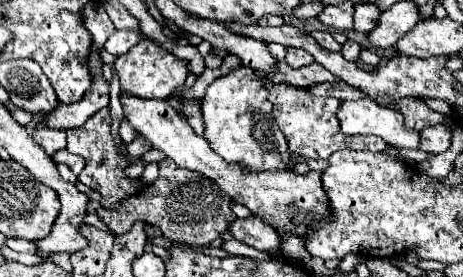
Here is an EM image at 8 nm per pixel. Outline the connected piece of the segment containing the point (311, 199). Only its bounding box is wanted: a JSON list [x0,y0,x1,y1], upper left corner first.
[120,92,326,236]

